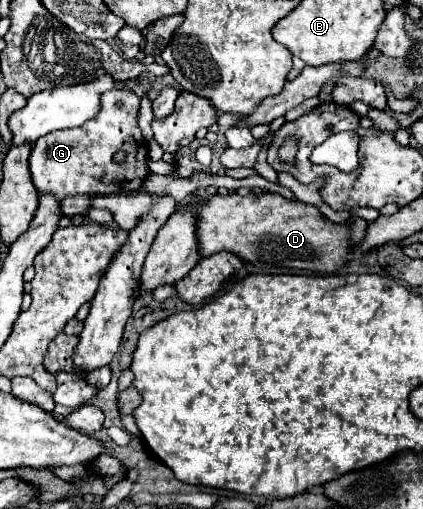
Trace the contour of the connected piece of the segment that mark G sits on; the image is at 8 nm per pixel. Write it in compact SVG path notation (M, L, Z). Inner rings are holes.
M113 89L101 97L101 111L85 121L77 129L53 131L39 137L33 145L29 165L33 183L41 193L55 193L59 201L67 195L111 195L111 193L133 193L141 189L147 177L147 147L137 125L139 97L127 89ZM117 151L125 151L127 157L121 163L113 161Z

